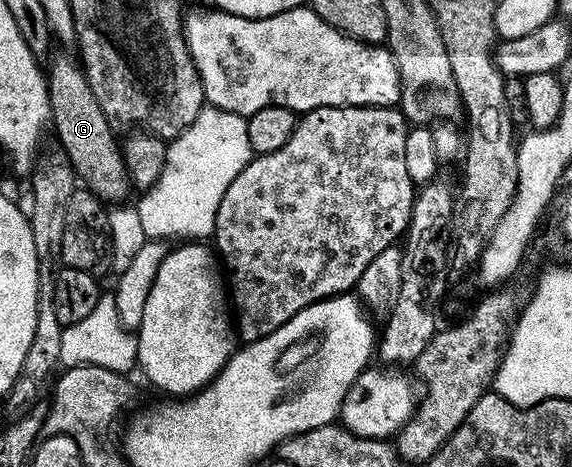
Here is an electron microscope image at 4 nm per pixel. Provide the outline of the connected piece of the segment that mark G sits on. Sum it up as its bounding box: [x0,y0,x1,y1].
[47,51,131,202]

